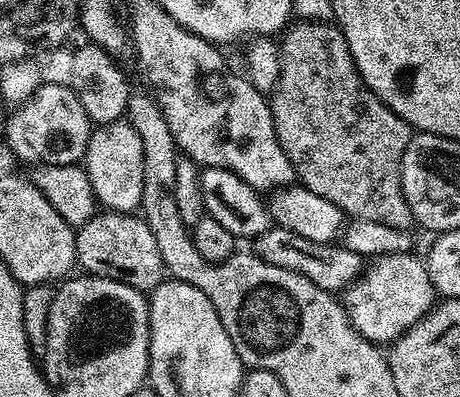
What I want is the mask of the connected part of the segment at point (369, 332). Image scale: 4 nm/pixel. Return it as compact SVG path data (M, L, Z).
M408 252L374 257L364 266L361 276L344 290L343 304L350 323L357 328L359 335L378 347L399 340L435 304L433 284L429 272L425 270L424 260L413 256L412 252Z

